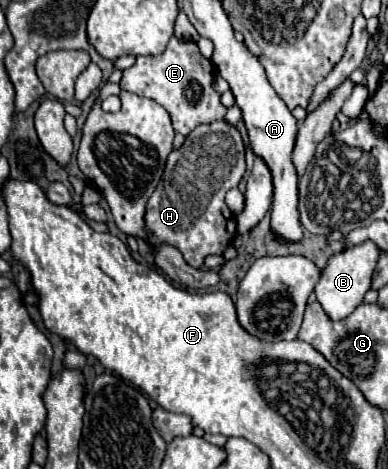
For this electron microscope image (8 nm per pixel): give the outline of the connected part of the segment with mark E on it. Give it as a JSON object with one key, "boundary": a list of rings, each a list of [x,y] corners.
{"boundary":[[[173,36],[165,52],[155,56],[137,56],[135,66],[123,72],[119,86],[127,92],[151,98],[161,104],[169,112],[175,132],[187,136],[201,124],[223,120],[227,112],[225,106],[221,106],[219,94],[213,88],[213,78],[213,62],[199,52],[199,46],[193,40],[179,40]]]}

